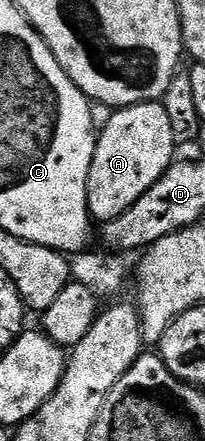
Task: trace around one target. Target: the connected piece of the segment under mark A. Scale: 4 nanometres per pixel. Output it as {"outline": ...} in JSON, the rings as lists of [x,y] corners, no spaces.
{"outline":[[[161,102],[117,108],[112,121],[96,135],[86,190],[91,220],[98,222],[99,219],[99,224],[105,225],[120,217],[120,213],[132,209],[132,205],[136,205],[136,201],[140,201],[175,162],[174,150],[172,121],[168,121],[168,113],[164,113]]]}

